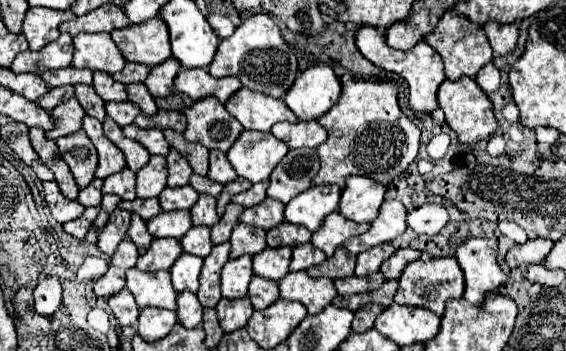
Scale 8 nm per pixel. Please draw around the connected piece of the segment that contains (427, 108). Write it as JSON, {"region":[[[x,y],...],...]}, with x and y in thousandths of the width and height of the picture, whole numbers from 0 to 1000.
{"region":[[[636,77],[629,88],[629,134],[661,185],[668,185],[668,191],[675,191],[682,202],[696,202],[696,208],[703,208],[703,214],[710,214],[717,225],[717,236],[721,236],[721,288],[724,288],[724,305],[731,316],[763,322],[767,311],[774,311],[770,259],[774,259],[774,248],[777,248],[777,236],[784,231],[788,214],[784,214],[781,162],[760,128],[742,117],[721,145],[703,145],[703,140],[693,140],[693,134],[682,128],[678,100],[664,77]]]}

